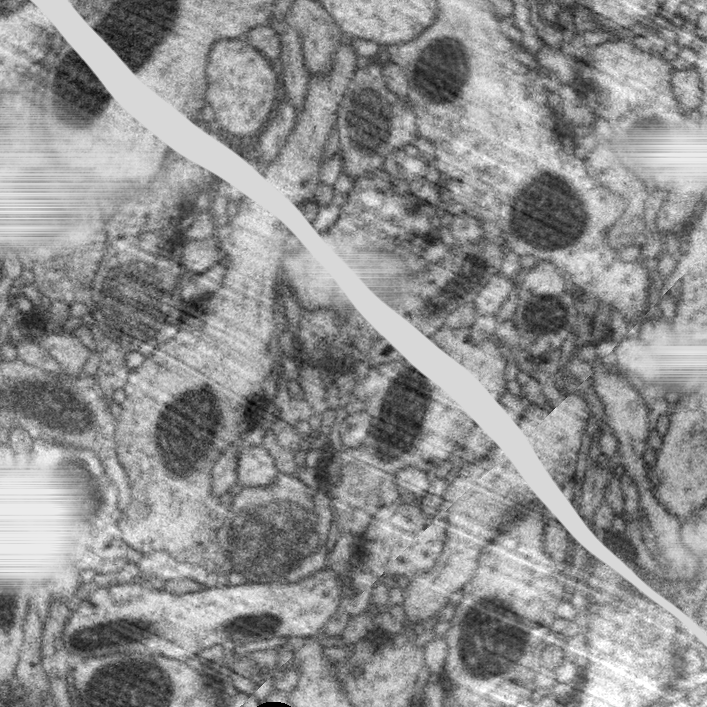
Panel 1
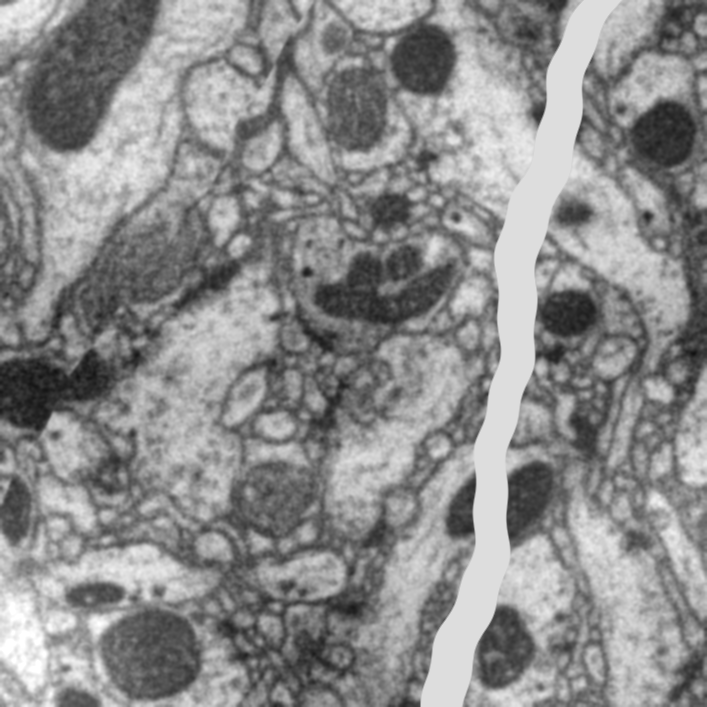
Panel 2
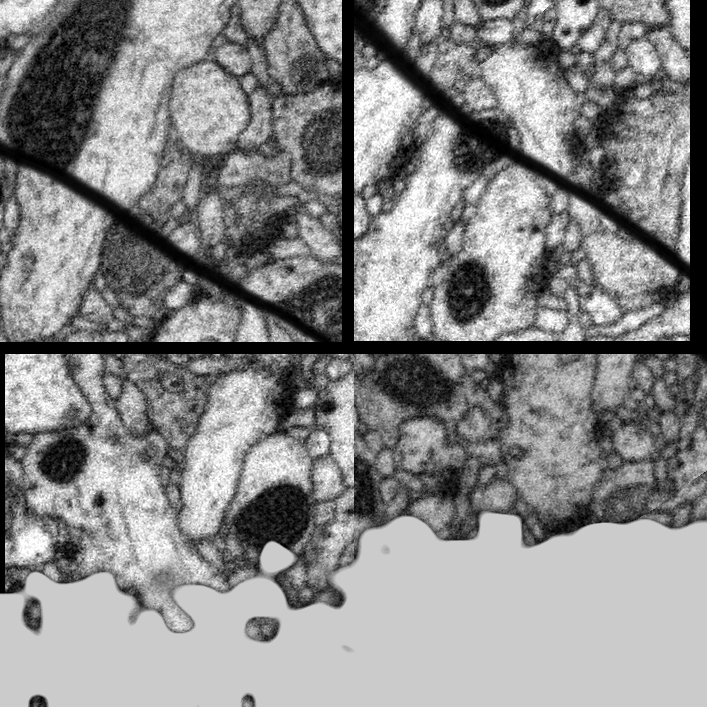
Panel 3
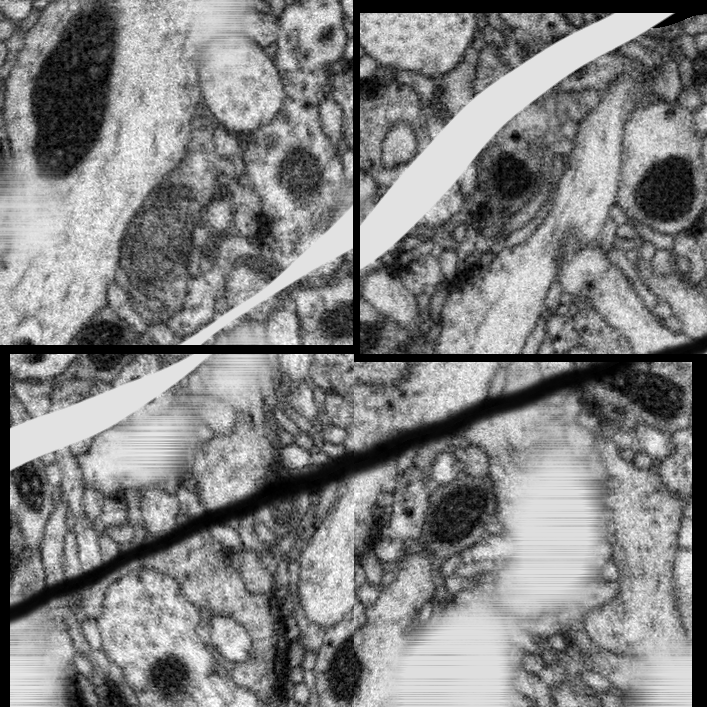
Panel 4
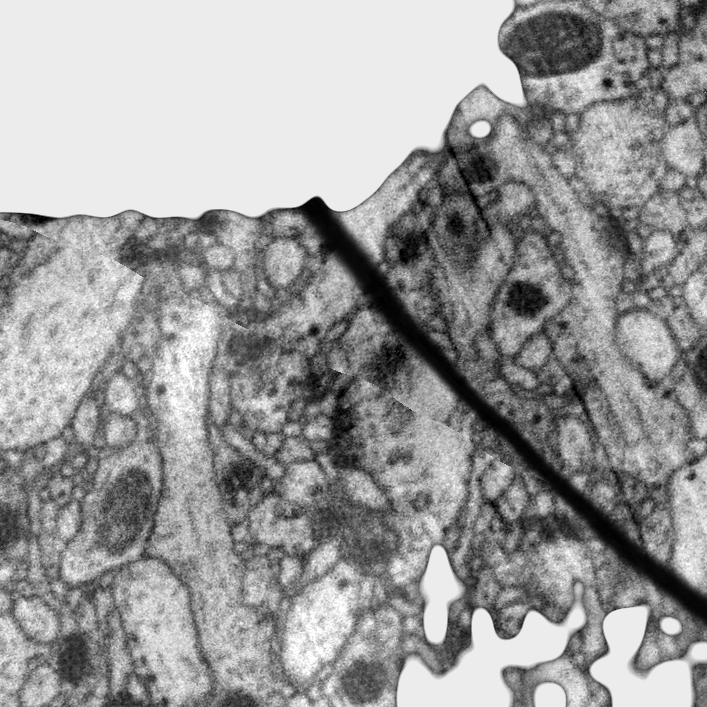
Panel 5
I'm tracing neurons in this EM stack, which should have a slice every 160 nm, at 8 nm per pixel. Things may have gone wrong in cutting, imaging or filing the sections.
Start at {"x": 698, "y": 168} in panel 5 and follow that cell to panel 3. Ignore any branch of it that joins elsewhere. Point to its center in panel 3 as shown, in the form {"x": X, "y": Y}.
{"x": 328, "y": 484}

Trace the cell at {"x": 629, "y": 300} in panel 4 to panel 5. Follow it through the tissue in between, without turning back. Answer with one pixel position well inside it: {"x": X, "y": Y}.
{"x": 647, "y": 340}

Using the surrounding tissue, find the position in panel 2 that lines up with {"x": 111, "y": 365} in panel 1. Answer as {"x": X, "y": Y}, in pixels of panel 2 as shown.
{"x": 123, "y": 325}

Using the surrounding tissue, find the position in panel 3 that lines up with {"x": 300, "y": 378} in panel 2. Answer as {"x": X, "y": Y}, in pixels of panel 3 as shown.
{"x": 656, "y": 384}

